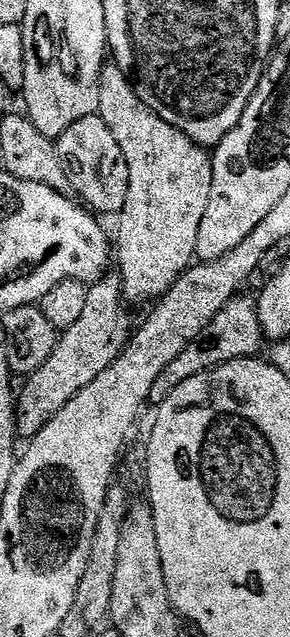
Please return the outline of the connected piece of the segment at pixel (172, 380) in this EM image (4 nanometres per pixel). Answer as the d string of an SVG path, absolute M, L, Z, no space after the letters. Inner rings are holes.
M238 296L223 306L204 333L196 341L191 342L174 362L167 365L156 379L154 386L151 387L149 401L154 406L162 405L167 395L171 395L175 387L179 387L179 383L187 383L187 379L206 373L208 369L214 369L217 365L226 365L228 361L234 361L240 357L255 357L262 352L260 349L263 334L257 314L256 300L252 298L249 300L243 296Z

